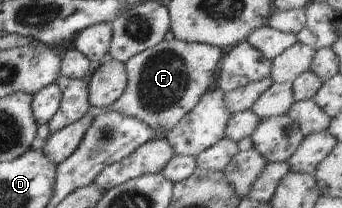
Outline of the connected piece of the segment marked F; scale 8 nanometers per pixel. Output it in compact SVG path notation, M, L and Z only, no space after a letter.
M171 36L136 55L126 63L127 85L122 96L110 107L120 114L144 121L150 128L157 129L157 139L167 134L200 102L202 95L212 87L211 80L217 75L218 63L225 51L203 43L178 41Z

